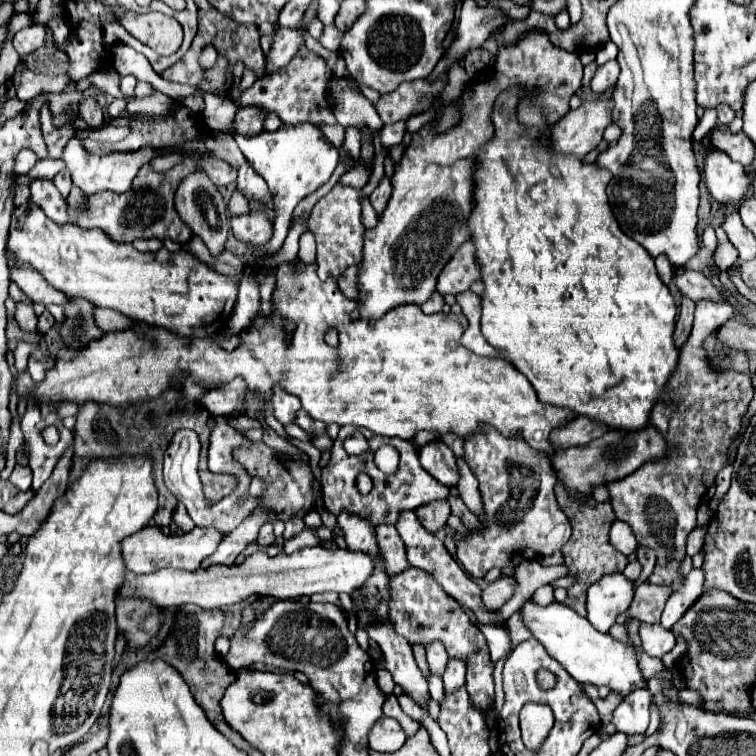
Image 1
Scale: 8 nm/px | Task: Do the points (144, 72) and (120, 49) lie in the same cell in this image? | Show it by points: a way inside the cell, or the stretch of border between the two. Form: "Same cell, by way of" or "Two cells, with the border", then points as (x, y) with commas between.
Same cell, by way of (129, 64)

